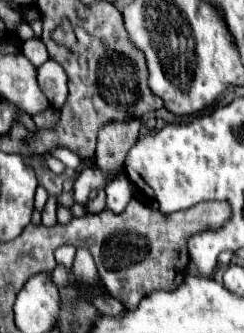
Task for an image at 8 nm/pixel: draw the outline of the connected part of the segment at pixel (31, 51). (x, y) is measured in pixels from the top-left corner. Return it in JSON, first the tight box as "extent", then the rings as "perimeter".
{"extent":[22,21,49,67],"perimeter":[[[40,21],[32,23],[32,29],[34,29],[35,37],[23,42],[22,54],[26,56],[35,67],[39,67],[49,58],[49,55],[45,44],[41,40],[42,23],[40,23]]]}

